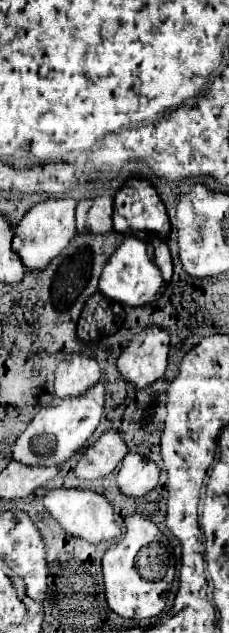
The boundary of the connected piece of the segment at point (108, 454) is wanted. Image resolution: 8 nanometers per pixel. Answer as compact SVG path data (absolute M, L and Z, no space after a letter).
M108 430L100 436L100 440L90 446L82 458L78 460L78 466L74 470L74 476L80 480L98 480L106 478L110 472L116 470L116 466L126 456L128 448L118 432Z

